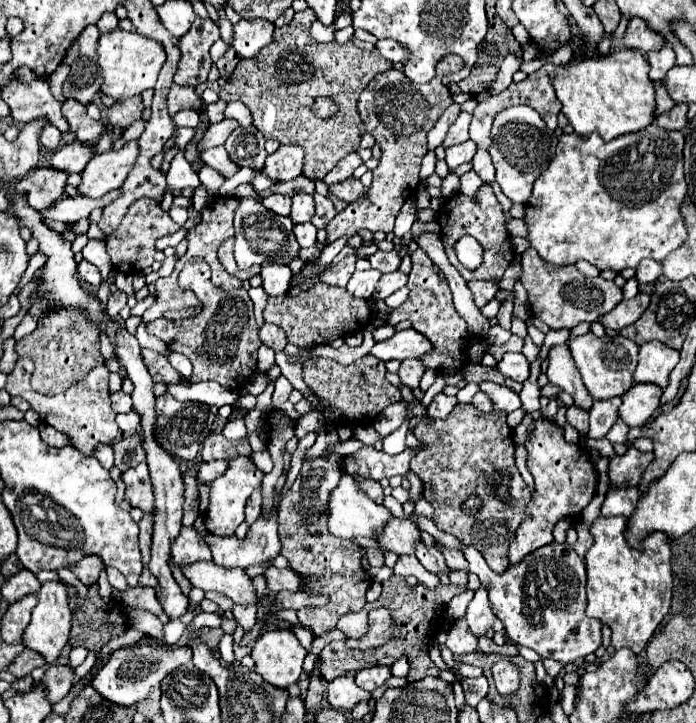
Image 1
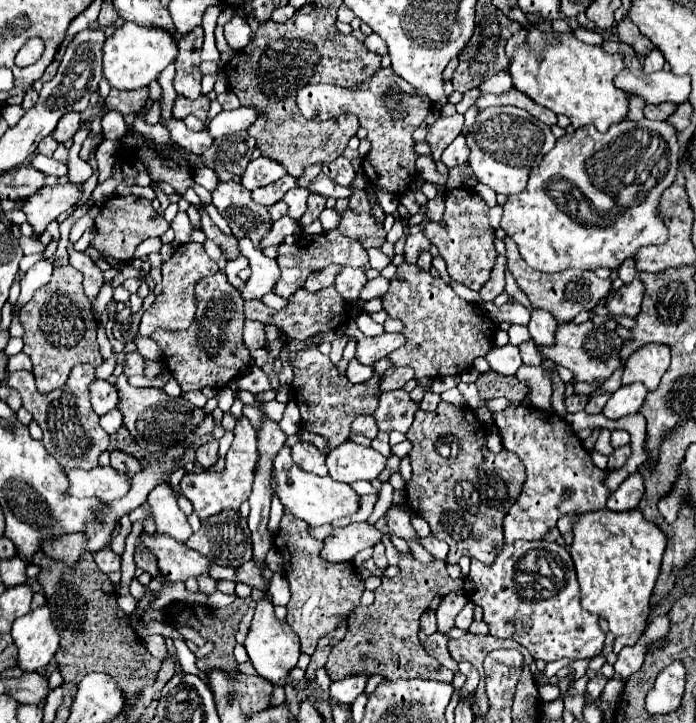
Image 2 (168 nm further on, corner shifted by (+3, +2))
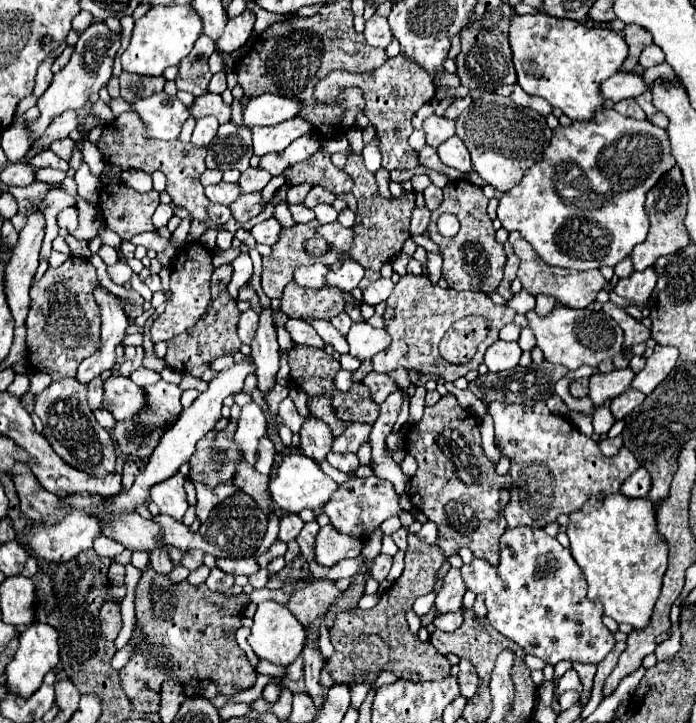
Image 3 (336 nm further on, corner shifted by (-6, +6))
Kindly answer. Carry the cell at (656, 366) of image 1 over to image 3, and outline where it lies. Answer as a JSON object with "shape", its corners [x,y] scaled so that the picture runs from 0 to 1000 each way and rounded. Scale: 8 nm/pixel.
{"shape":[[[940,479],[940,487],[928,498],[925,512],[920,512],[911,520],[908,537],[920,539],[925,545],[934,545],[960,520],[960,515],[968,509],[971,495],[974,495],[971,481],[966,481],[966,479]]]}

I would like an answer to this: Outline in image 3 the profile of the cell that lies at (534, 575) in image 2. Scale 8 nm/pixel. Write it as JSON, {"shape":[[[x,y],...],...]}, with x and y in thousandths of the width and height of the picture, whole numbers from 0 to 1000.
{"shape":[[[736,730],[718,744],[718,777],[707,783],[695,772],[681,772],[661,786],[672,816],[695,822],[701,860],[784,918],[828,913],[859,918],[879,896],[879,874],[865,863],[865,841],[842,827],[842,799],[819,761],[787,741],[779,730]]]}

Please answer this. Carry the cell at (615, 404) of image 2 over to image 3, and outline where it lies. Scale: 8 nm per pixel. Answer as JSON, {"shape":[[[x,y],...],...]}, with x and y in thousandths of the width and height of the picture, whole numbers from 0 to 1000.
{"shape":[[[902,539],[902,542],[897,542],[897,545],[891,545],[891,548],[885,548],[882,553],[879,553],[879,559],[876,559],[876,567],[879,567],[879,575],[885,578],[885,581],[894,581],[894,578],[899,578],[914,562],[920,562],[922,556],[925,556],[925,545],[922,542],[917,542],[917,539]]]}

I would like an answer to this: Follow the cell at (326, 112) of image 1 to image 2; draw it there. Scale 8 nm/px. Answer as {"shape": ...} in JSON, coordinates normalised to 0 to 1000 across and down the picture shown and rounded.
{"shape":[[[547,94],[533,108],[527,108],[513,122],[490,122],[476,116],[438,119],[427,130],[427,147],[432,158],[444,166],[473,166],[490,155],[504,155],[516,163],[519,177],[524,177],[533,196],[533,210],[522,219],[522,235],[539,260],[553,260],[565,271],[579,271],[585,257],[596,249],[596,210],[593,183],[608,172],[608,166],[622,152],[622,141],[588,113],[579,113],[562,94]]]}

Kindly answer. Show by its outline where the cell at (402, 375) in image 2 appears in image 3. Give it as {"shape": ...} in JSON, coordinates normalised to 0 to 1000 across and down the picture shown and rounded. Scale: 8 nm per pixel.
{"shape":[[[543,515],[526,517],[520,523],[520,531],[532,539],[532,548],[534,548],[534,553],[540,559],[549,559],[560,542],[572,539],[569,531],[566,531],[566,526],[557,517],[543,517]]]}

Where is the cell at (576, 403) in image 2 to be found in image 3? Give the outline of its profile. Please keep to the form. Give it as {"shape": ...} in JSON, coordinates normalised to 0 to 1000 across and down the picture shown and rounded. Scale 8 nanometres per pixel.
{"shape":[[[833,523],[833,526],[819,528],[819,545],[822,545],[825,550],[839,550],[839,548],[845,548],[845,523]]]}

